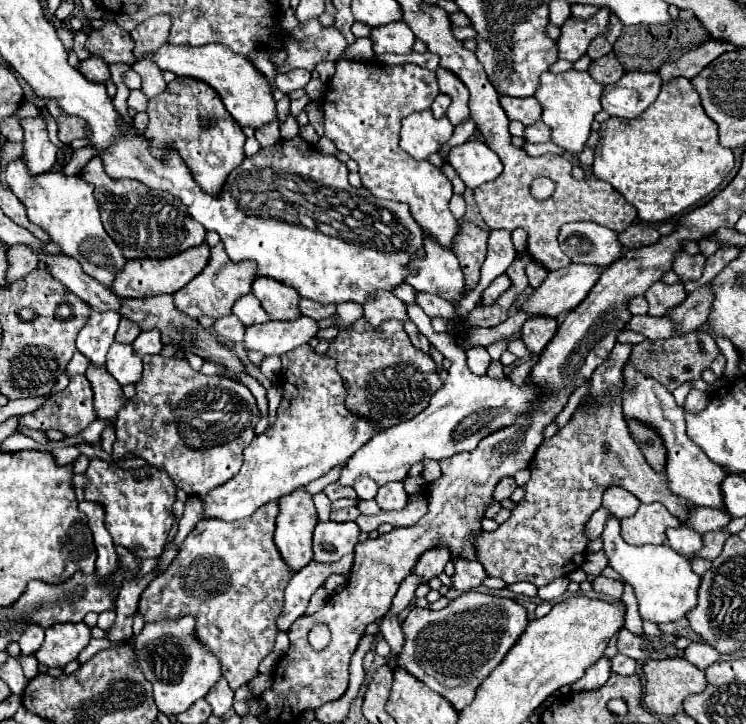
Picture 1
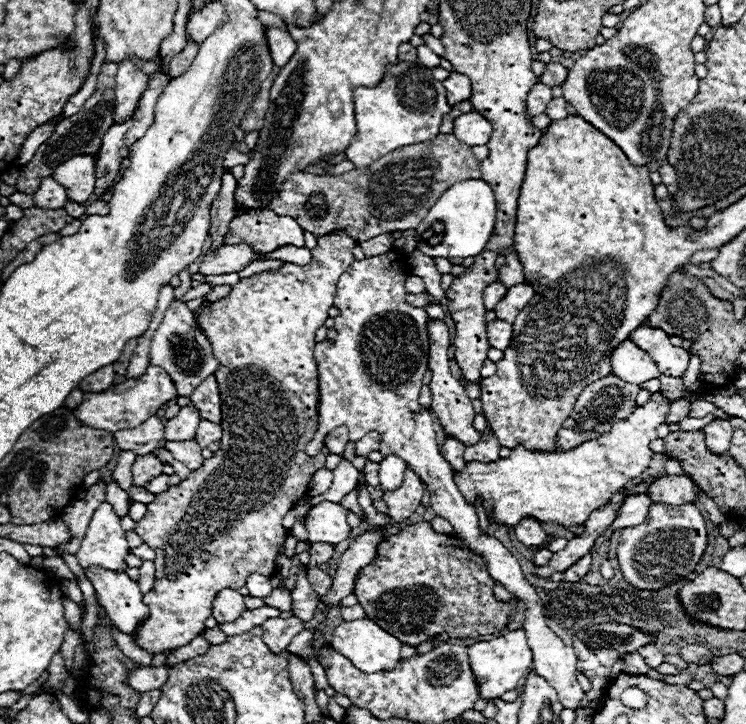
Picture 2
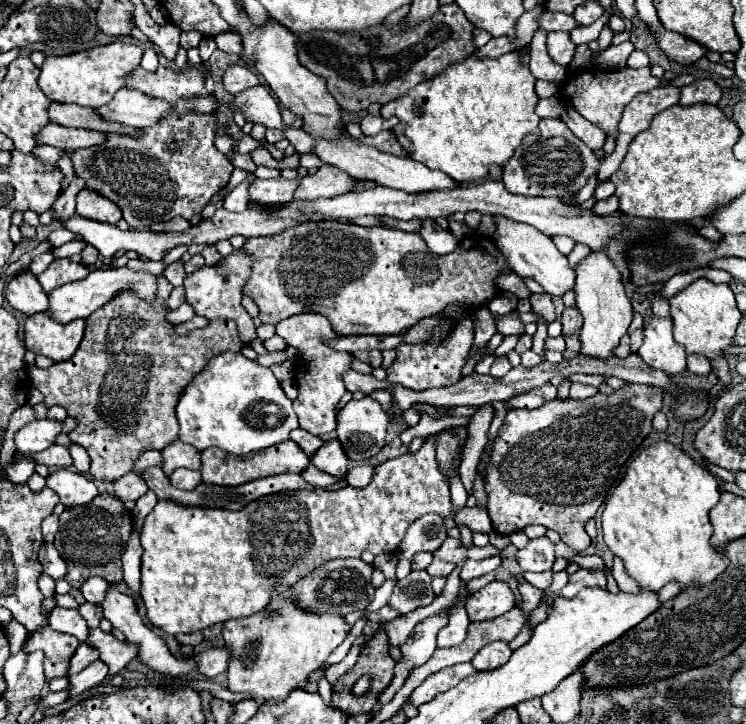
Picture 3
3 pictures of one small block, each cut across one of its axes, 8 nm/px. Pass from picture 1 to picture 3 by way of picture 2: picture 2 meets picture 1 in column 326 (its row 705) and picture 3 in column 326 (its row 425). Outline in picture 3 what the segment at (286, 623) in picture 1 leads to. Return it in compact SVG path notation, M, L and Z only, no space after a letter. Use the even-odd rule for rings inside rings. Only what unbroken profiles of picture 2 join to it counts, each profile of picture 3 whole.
M296 314L292 318L276 324L276 334L288 342L288 346L296 348L298 360L294 364L294 382L298 388L298 398L294 400L294 412L300 420L300 428L322 436L336 428L334 408L344 396L344 374L352 370L354 356L348 352L338 352L328 346L328 342L338 340L338 334L332 330L330 322L320 314Z

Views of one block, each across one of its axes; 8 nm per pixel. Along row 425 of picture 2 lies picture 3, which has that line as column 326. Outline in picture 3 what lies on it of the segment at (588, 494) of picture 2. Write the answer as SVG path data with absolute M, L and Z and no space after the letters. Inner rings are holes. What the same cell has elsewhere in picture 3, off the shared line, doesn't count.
M276 588L266 610L240 620L228 620L224 624L224 640L232 650L232 660L228 666L228 690L252 694L258 702L266 700L286 700L296 688L308 682L308 676L320 668L326 658L342 644L350 626L342 616L332 614L308 614L292 604L286 588ZM268 612L278 612L280 616L268 618Z

